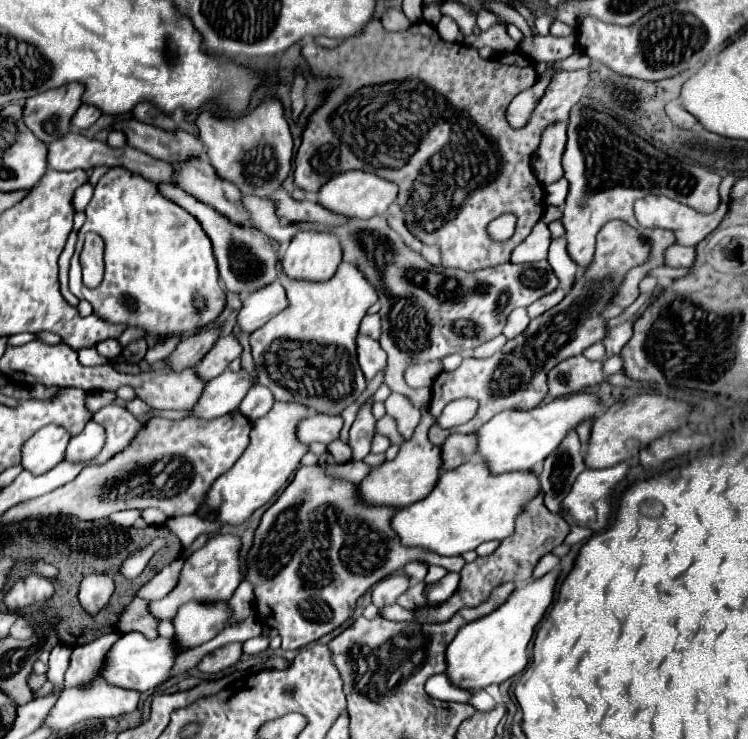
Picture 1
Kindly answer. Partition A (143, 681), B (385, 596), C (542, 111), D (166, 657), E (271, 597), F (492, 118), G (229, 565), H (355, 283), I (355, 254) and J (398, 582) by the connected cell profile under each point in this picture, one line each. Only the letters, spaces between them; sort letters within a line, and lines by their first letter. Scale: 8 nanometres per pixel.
A D
B J
C F
E
G
H
I

